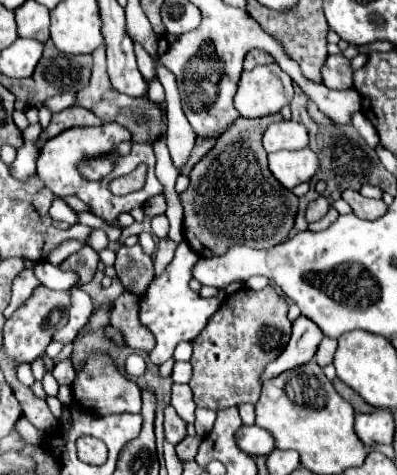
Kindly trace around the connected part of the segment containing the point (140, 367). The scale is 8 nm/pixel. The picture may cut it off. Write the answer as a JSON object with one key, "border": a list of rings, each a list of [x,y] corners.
{"border":[[[134,353],[127,358],[125,370],[128,375],[142,376],[145,373],[146,364],[139,354]]]}

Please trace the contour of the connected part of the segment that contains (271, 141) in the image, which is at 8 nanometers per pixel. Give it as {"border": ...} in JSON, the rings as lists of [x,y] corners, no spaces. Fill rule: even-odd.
{"border":[[[279,121],[269,125],[263,135],[263,147],[267,153],[281,149],[305,149],[309,145],[309,133],[303,123],[297,121]]]}

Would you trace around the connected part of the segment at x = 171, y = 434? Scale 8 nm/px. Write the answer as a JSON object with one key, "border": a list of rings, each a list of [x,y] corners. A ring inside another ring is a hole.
{"border":[[[168,405],[164,410],[164,432],[165,439],[177,445],[187,436],[187,424],[179,417],[172,405]]]}

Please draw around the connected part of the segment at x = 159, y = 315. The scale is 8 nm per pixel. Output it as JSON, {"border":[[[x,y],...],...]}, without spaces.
{"border":[[[183,241],[175,251],[173,261],[167,265],[167,269],[159,277],[155,277],[155,281],[149,285],[147,295],[143,295],[139,301],[139,321],[157,339],[157,345],[149,354],[150,360],[155,365],[163,365],[167,359],[171,359],[177,343],[193,341],[203,331],[209,317],[219,309],[219,305],[225,299],[225,289],[219,289],[215,297],[207,297],[207,299],[191,291],[189,281],[193,279],[193,267],[197,261],[199,261],[197,253],[193,253],[193,249],[187,247]]]}

